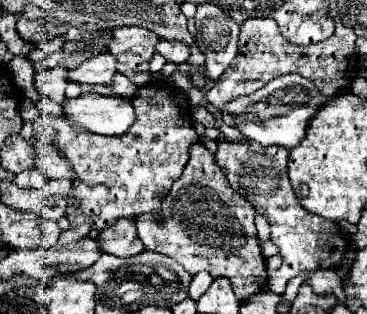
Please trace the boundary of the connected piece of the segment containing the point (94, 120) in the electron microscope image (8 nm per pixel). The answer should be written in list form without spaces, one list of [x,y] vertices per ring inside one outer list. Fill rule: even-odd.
[[[82,93],[78,99],[68,99],[64,113],[78,129],[116,137],[124,135],[136,119],[132,99],[96,93]]]

